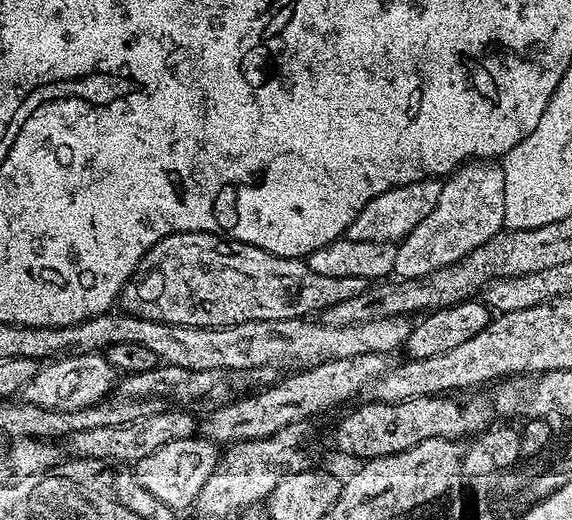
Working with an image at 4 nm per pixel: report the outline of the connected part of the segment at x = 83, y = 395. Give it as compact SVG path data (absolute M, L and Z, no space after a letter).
M79 352L50 359L38 367L35 378L23 389L23 400L52 411L75 411L108 397L118 383L119 373L101 352Z

